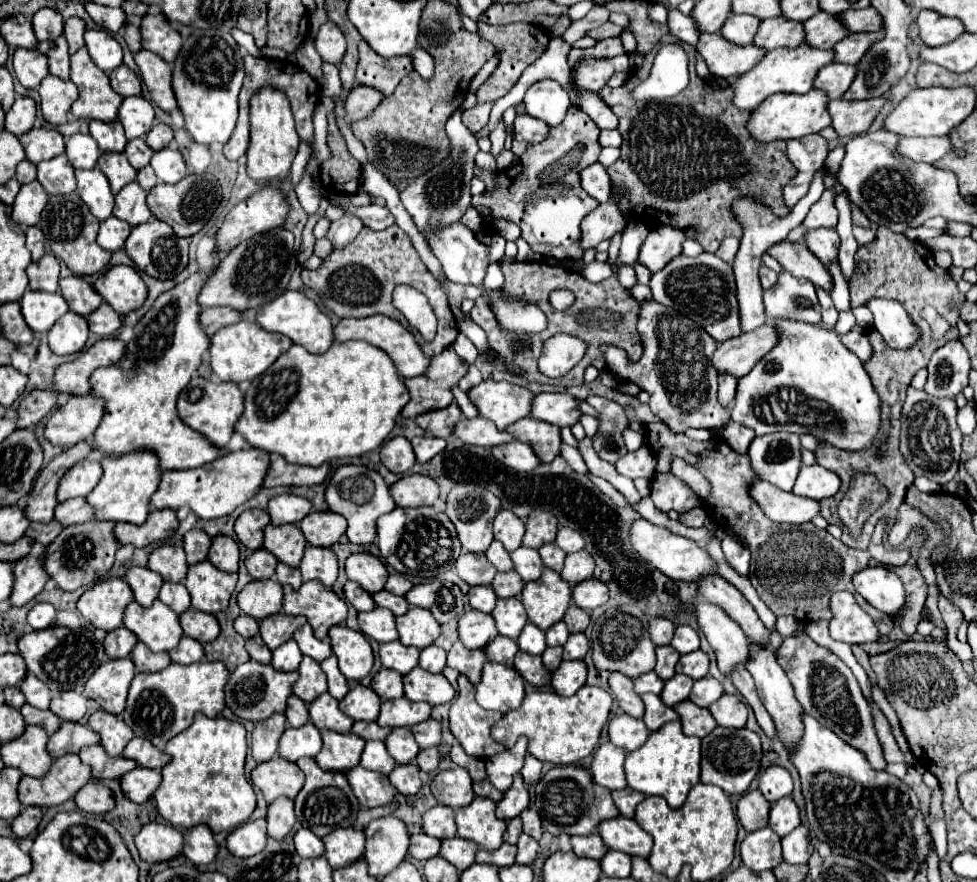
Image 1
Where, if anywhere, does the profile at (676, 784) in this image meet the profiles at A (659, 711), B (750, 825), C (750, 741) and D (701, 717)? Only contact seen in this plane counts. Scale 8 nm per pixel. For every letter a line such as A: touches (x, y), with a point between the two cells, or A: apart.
A: touches (664, 724)
B: apart
C: touches (700, 759)
D: touches (687, 734)

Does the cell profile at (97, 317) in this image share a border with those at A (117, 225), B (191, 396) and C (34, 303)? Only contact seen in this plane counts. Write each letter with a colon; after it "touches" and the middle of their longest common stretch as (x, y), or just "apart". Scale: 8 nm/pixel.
A: apart
B: apart
C: apart

